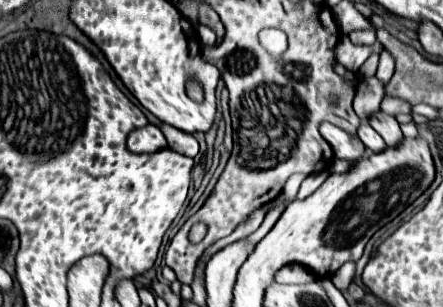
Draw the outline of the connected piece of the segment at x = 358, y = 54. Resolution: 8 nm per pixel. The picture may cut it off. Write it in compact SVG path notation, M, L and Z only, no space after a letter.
M342 35L336 49L334 49L334 55L336 55L336 61L342 63L348 71L358 71L364 63L364 59L370 57L370 53L376 53L378 51L378 41L370 47L366 45L354 45L348 35Z

